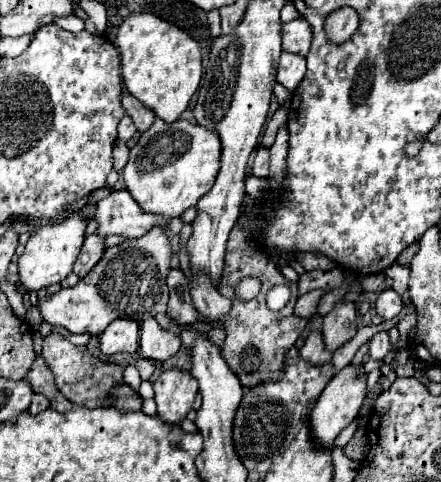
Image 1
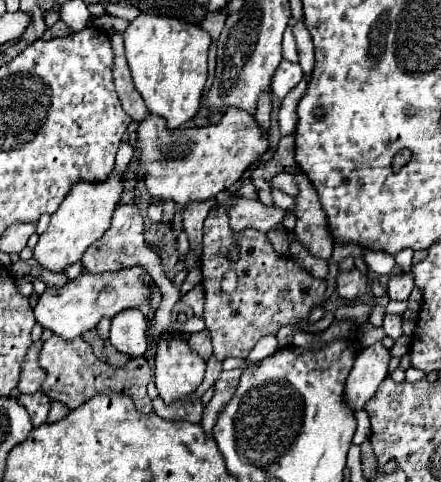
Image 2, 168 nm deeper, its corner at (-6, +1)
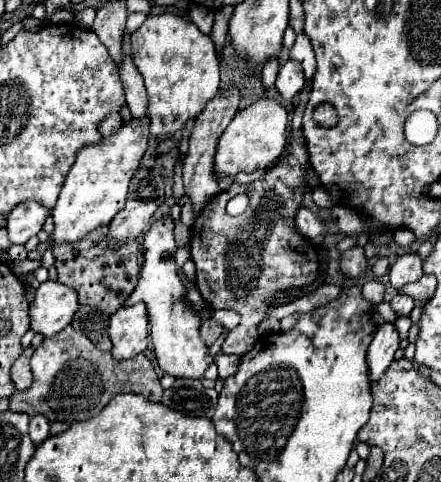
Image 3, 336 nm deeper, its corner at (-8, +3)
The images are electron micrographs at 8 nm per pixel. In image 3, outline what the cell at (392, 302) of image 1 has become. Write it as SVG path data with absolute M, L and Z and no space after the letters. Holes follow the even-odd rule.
M404 253L388 271L390 285L400 289L406 283L414 283L422 277L422 259L418 253Z

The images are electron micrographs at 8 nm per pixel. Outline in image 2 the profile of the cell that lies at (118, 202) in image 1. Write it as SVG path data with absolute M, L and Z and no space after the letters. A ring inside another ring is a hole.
M240 199L236 207L230 209L230 227L234 231L242 231L246 227L260 229L266 233L270 227L276 227L284 221L286 211L278 207L264 207L260 201Z

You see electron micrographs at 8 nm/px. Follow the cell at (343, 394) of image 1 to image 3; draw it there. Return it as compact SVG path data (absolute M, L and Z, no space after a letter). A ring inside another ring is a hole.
M392 323L380 325L368 347L368 355L366 355L368 373L370 373L372 383L378 381L384 375L384 371L390 367L398 345L400 345L400 337L398 337L398 331L394 329L394 325Z

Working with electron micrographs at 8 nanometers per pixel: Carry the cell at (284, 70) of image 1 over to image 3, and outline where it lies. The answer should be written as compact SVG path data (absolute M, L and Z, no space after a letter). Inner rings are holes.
M288 59L282 67L280 73L276 77L276 89L278 93L290 101L300 89L304 87L304 73L302 73L302 65L298 61Z

